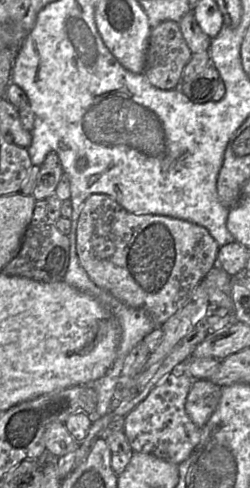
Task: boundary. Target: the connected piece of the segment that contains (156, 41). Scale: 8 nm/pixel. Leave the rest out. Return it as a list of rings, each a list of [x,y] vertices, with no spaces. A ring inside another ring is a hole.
[[[164,21],[151,30],[144,75],[156,88],[177,89],[192,54],[179,23]]]

